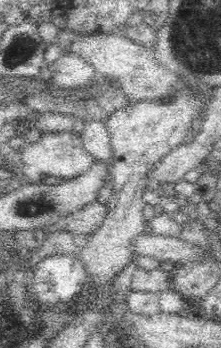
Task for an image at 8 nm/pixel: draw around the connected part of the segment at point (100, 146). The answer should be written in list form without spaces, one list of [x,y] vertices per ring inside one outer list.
[[[84,119],[84,129],[80,133],[84,151],[87,151],[93,158],[98,158],[106,164],[109,173],[111,164],[111,145],[109,131],[103,120]]]

